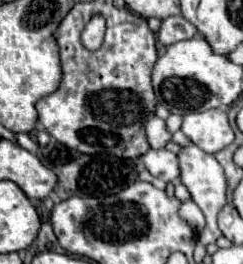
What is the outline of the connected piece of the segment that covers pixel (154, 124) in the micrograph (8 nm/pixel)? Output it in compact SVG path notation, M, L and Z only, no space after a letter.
M151 117L147 121L147 141L151 149L163 149L171 141L171 133L165 127L165 121L159 117Z

